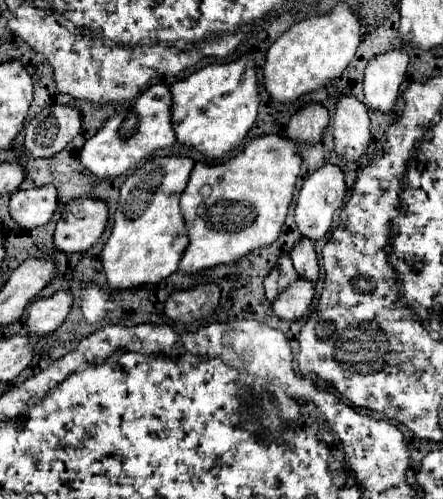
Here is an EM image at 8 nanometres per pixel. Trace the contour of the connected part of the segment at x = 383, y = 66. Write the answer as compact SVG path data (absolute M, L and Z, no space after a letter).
M388 50L372 58L372 62L368 62L364 72L364 96L366 104L372 110L380 112L392 110L400 92L400 84L406 78L406 68L408 68L406 50Z

